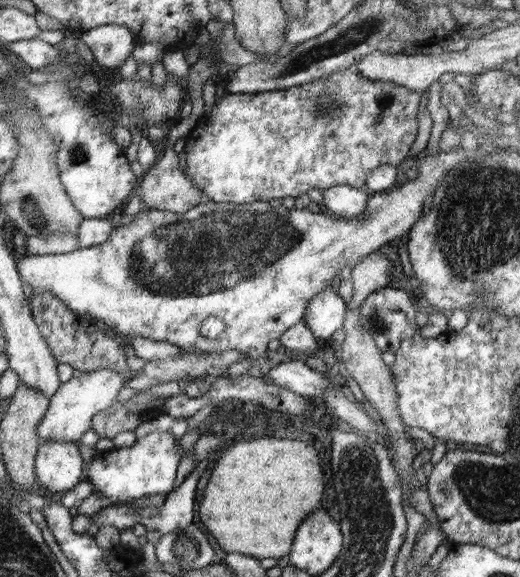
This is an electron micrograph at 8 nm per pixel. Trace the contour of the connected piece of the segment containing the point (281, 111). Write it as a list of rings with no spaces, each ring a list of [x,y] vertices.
[[[349,68],[341,72],[329,73],[321,78],[309,81],[302,85],[297,85],[288,89],[277,89],[276,91],[262,92],[257,94],[227,93],[221,101],[214,104],[210,112],[202,115],[193,129],[185,138],[185,177],[189,177],[195,187],[203,191],[203,195],[212,202],[247,204],[260,201],[269,203],[275,199],[297,198],[301,194],[306,194],[309,189],[320,191],[329,190],[333,186],[351,186],[357,189],[366,190],[366,180],[369,174],[378,166],[392,164],[399,167],[404,160],[408,160],[407,153],[411,150],[415,137],[417,136],[420,93],[409,90],[398,84],[385,80],[369,80],[355,69]]]

